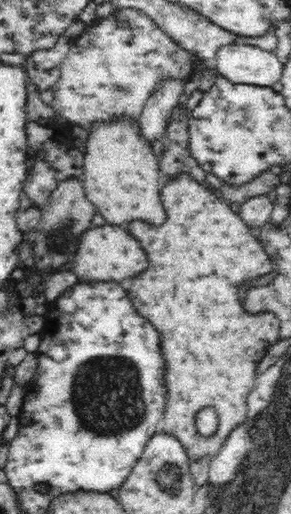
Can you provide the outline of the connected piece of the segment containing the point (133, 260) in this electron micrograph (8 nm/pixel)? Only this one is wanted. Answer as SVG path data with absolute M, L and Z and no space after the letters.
M106 224L87 229L81 235L71 269L79 281L94 281L95 283L116 281L119 284L128 284L135 275L147 269L147 257L141 245L127 231L120 226Z

